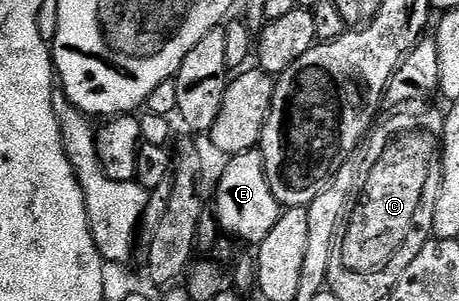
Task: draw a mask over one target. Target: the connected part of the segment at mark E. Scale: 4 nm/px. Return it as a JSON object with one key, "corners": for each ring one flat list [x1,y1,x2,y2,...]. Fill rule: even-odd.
{"corners":[[258,149,241,152,226,159,227,167,215,186,215,207,213,213,219,222,219,229,224,235,232,234,243,242,258,244,269,236,273,224,277,224,281,207,277,196,269,188,269,180,265,176,263,156]]}

